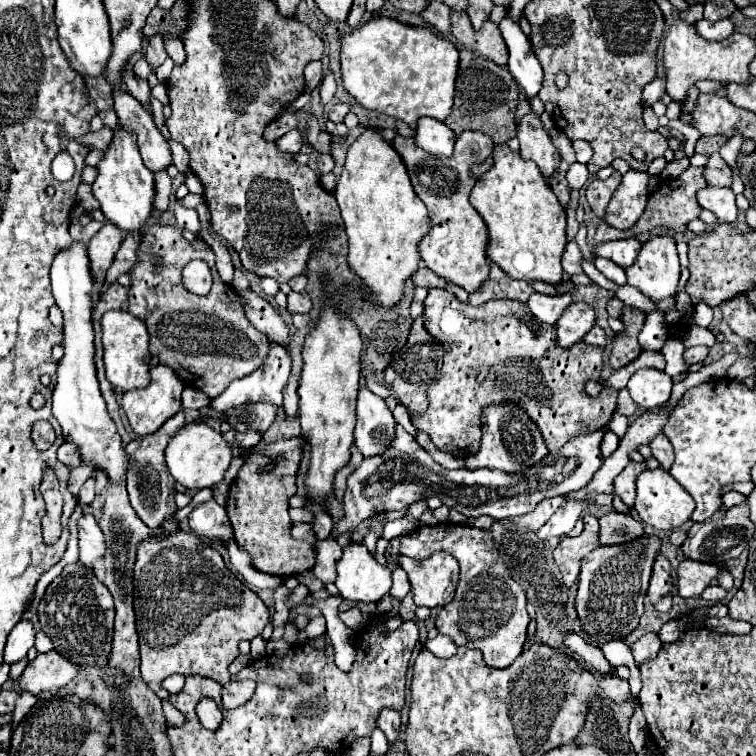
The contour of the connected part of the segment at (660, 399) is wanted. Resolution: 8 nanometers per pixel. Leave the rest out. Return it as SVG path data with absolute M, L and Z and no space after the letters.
M644 368L644 370L638 370L628 380L626 388L628 388L632 400L640 408L652 410L652 408L668 402L670 390L672 390L672 378L666 372L660 372L654 368Z

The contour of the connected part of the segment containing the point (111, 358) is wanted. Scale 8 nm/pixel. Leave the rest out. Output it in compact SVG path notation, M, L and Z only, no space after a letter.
M110 310L102 316L102 346L104 346L104 368L108 382L128 392L132 388L148 386L148 370L150 370L150 350L148 350L148 330L142 320L132 316L126 310Z

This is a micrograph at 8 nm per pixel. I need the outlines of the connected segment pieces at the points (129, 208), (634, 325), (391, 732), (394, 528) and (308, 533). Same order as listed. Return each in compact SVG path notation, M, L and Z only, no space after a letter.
M118 126L114 130L110 146L104 150L102 160L96 164L98 176L92 184L92 194L100 202L100 210L104 216L116 224L122 232L142 230L146 220L152 216L152 200L154 200L154 174L148 172L142 164L142 156L136 148L136 134Z
M622 312L622 322L624 322L624 330L616 334L614 348L610 352L612 370L624 368L632 360L636 360L636 356L640 356L642 352L642 346L638 344L638 334L642 330L642 316L624 316Z
M384 708L380 714L378 714L378 720L376 720L378 728L386 734L386 738L390 742L394 742L400 734L400 712L396 710L390 710L390 708Z
M404 516L404 518L398 518L398 520L390 520L390 522L384 526L384 538L386 538L386 540L392 540L392 538L404 534L404 522L418 522L418 520L412 518L412 516Z
M294 524L294 526L292 526L292 536L294 536L296 540L302 538L302 540L308 540L308 542L312 542L312 544L316 544L316 540L318 540L310 524Z

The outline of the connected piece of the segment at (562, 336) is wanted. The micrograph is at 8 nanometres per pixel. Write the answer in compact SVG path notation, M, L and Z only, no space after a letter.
M572 302L556 322L556 344L568 348L594 326L594 310L586 302Z

